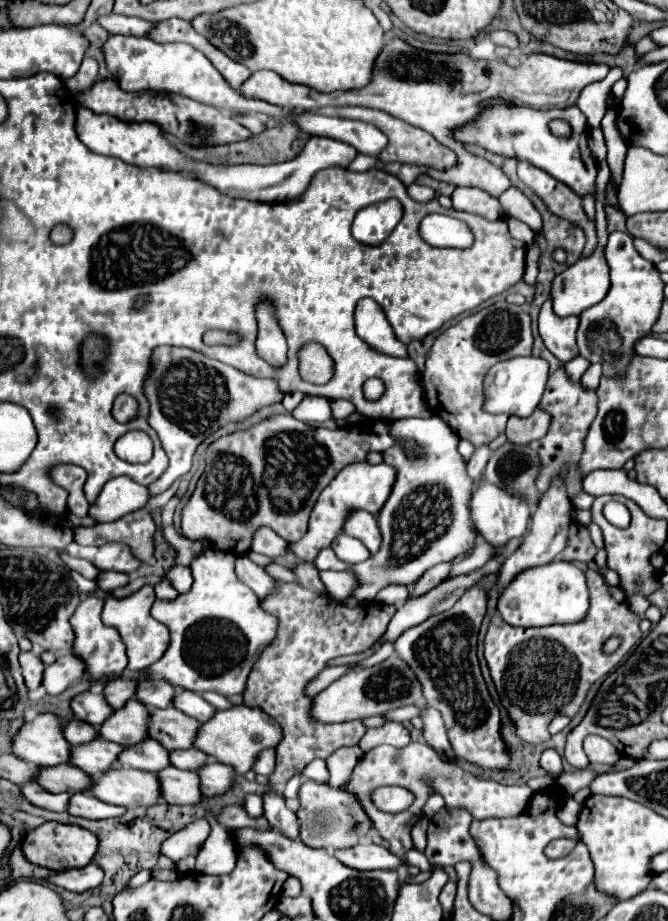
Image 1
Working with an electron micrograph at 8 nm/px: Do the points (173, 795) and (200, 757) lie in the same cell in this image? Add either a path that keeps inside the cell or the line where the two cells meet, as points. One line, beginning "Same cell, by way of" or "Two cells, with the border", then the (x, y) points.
Two cells, with the border (171, 765), (175, 766), (176, 768), (179, 768), (180, 770), (195, 771)

